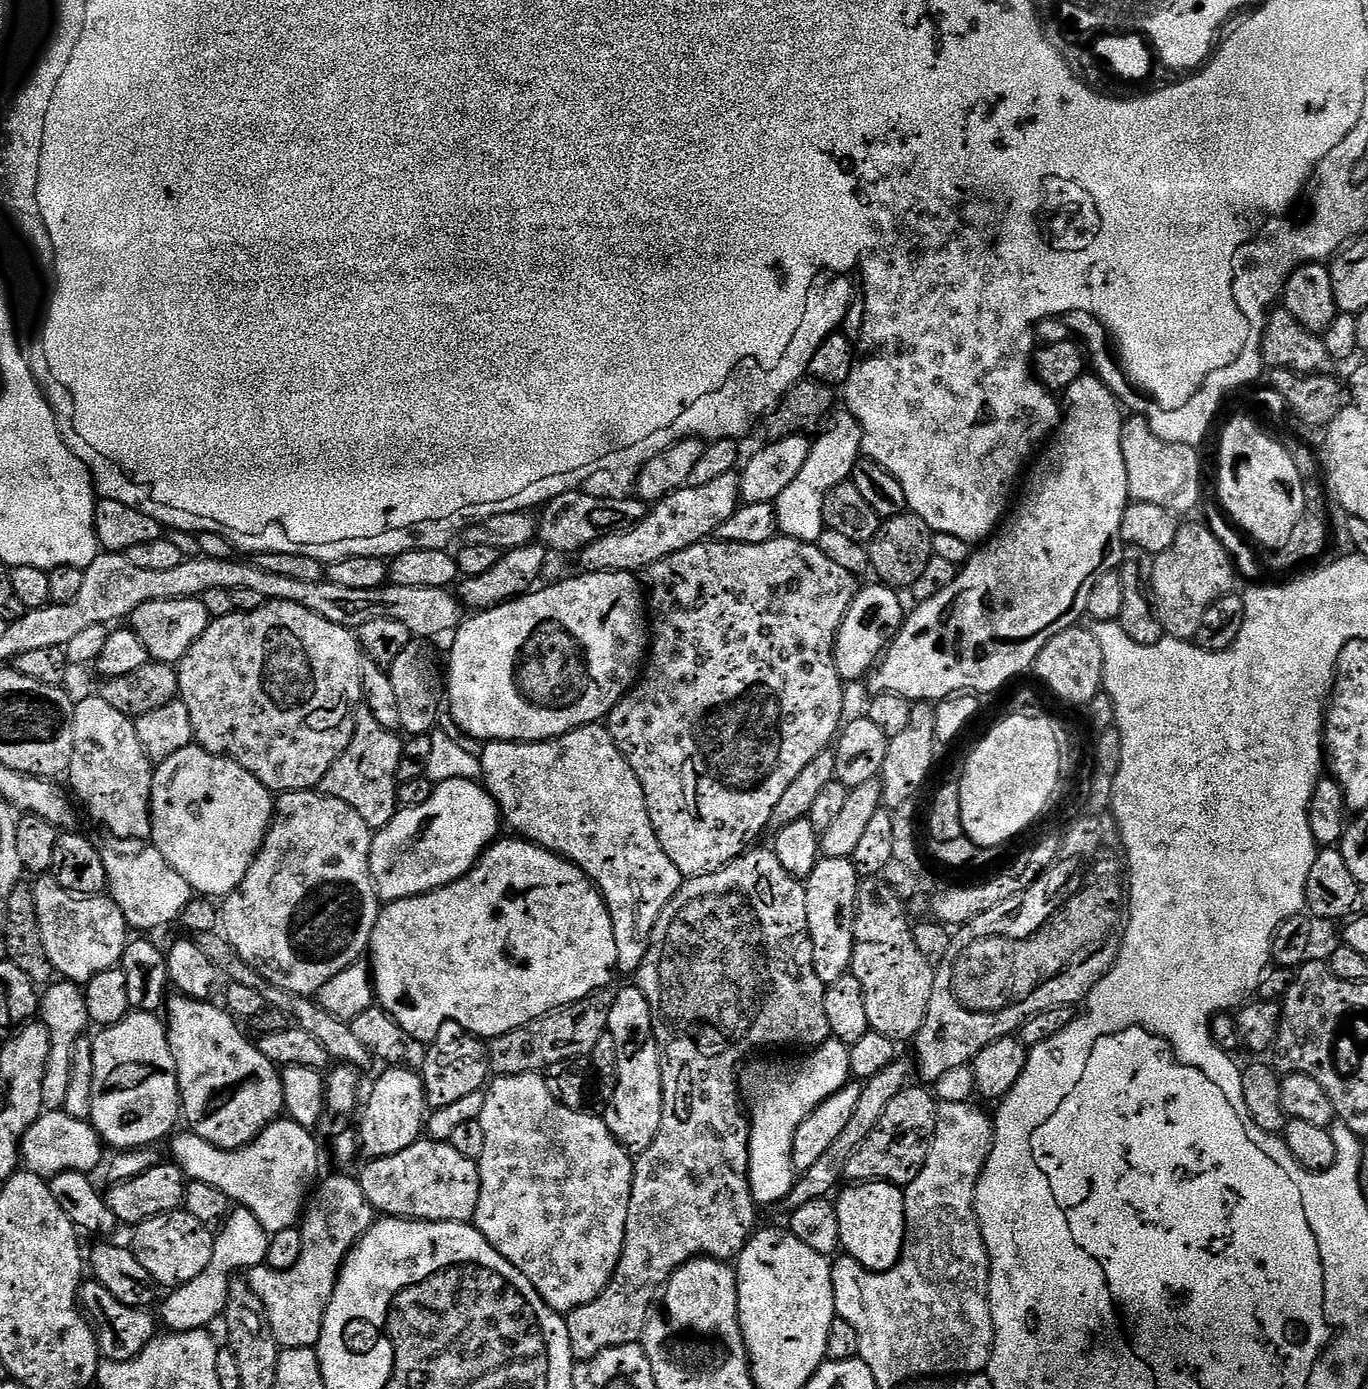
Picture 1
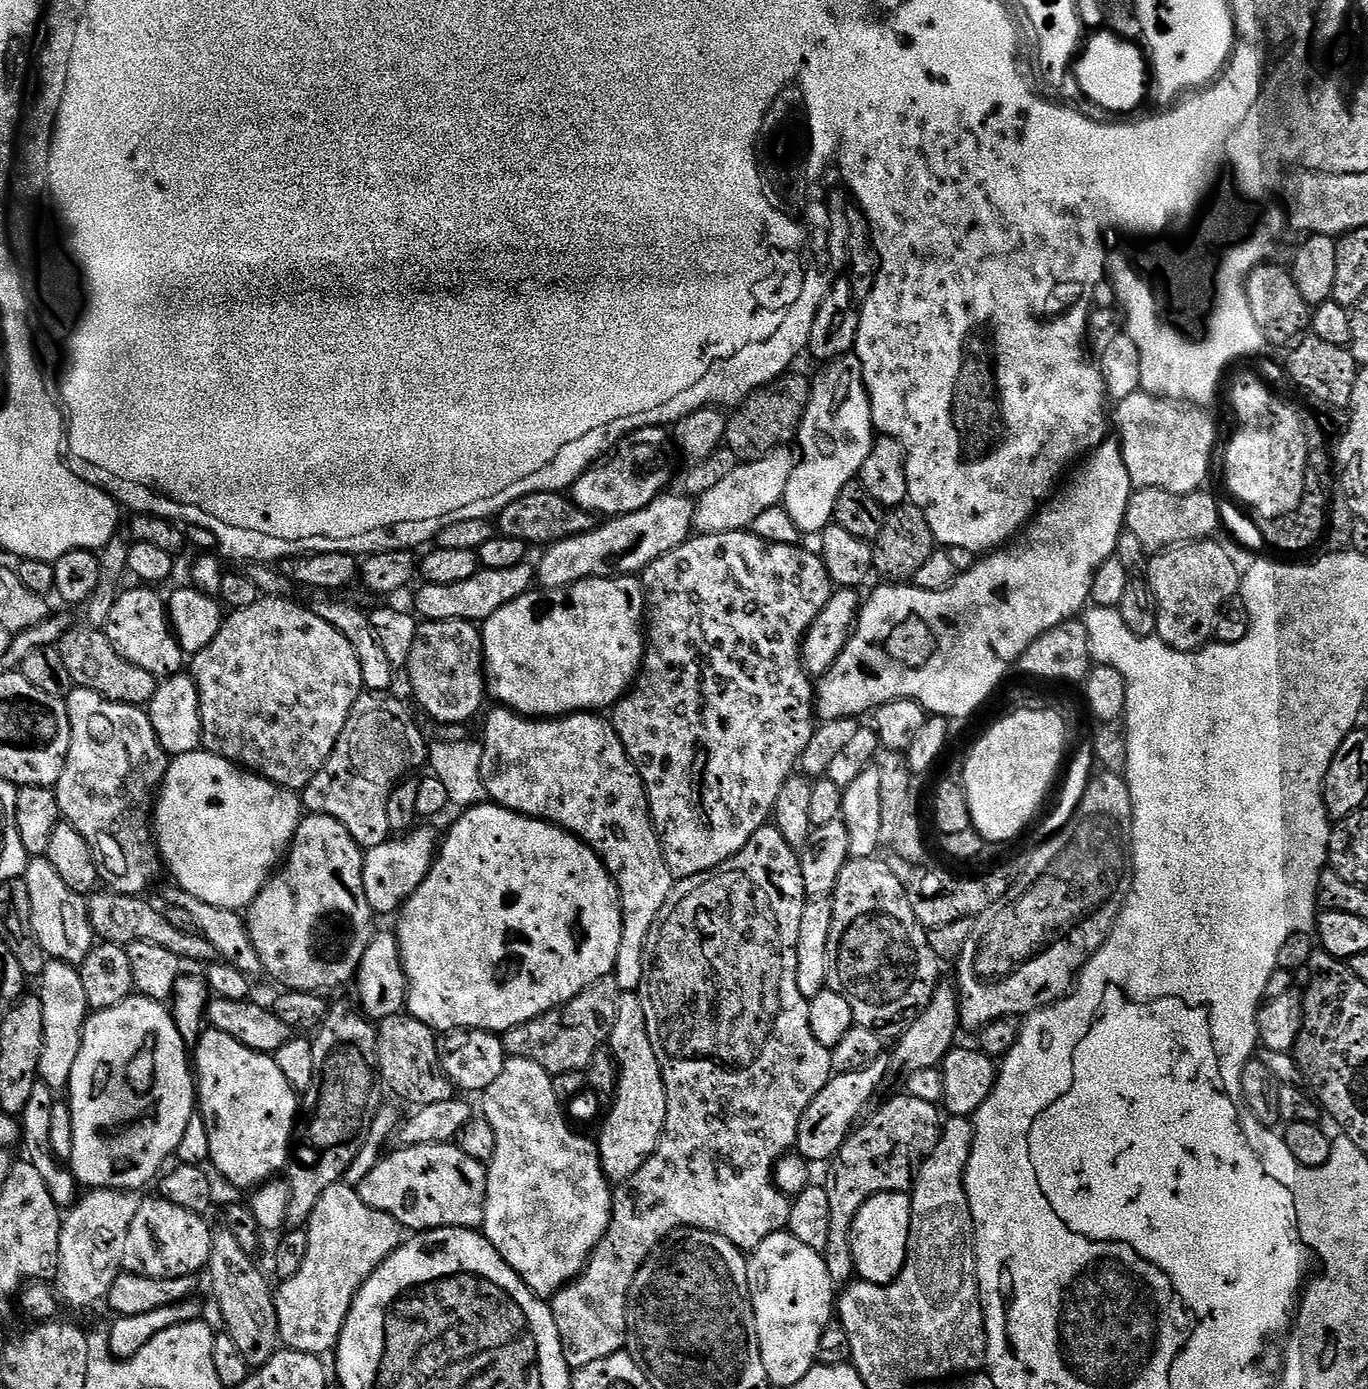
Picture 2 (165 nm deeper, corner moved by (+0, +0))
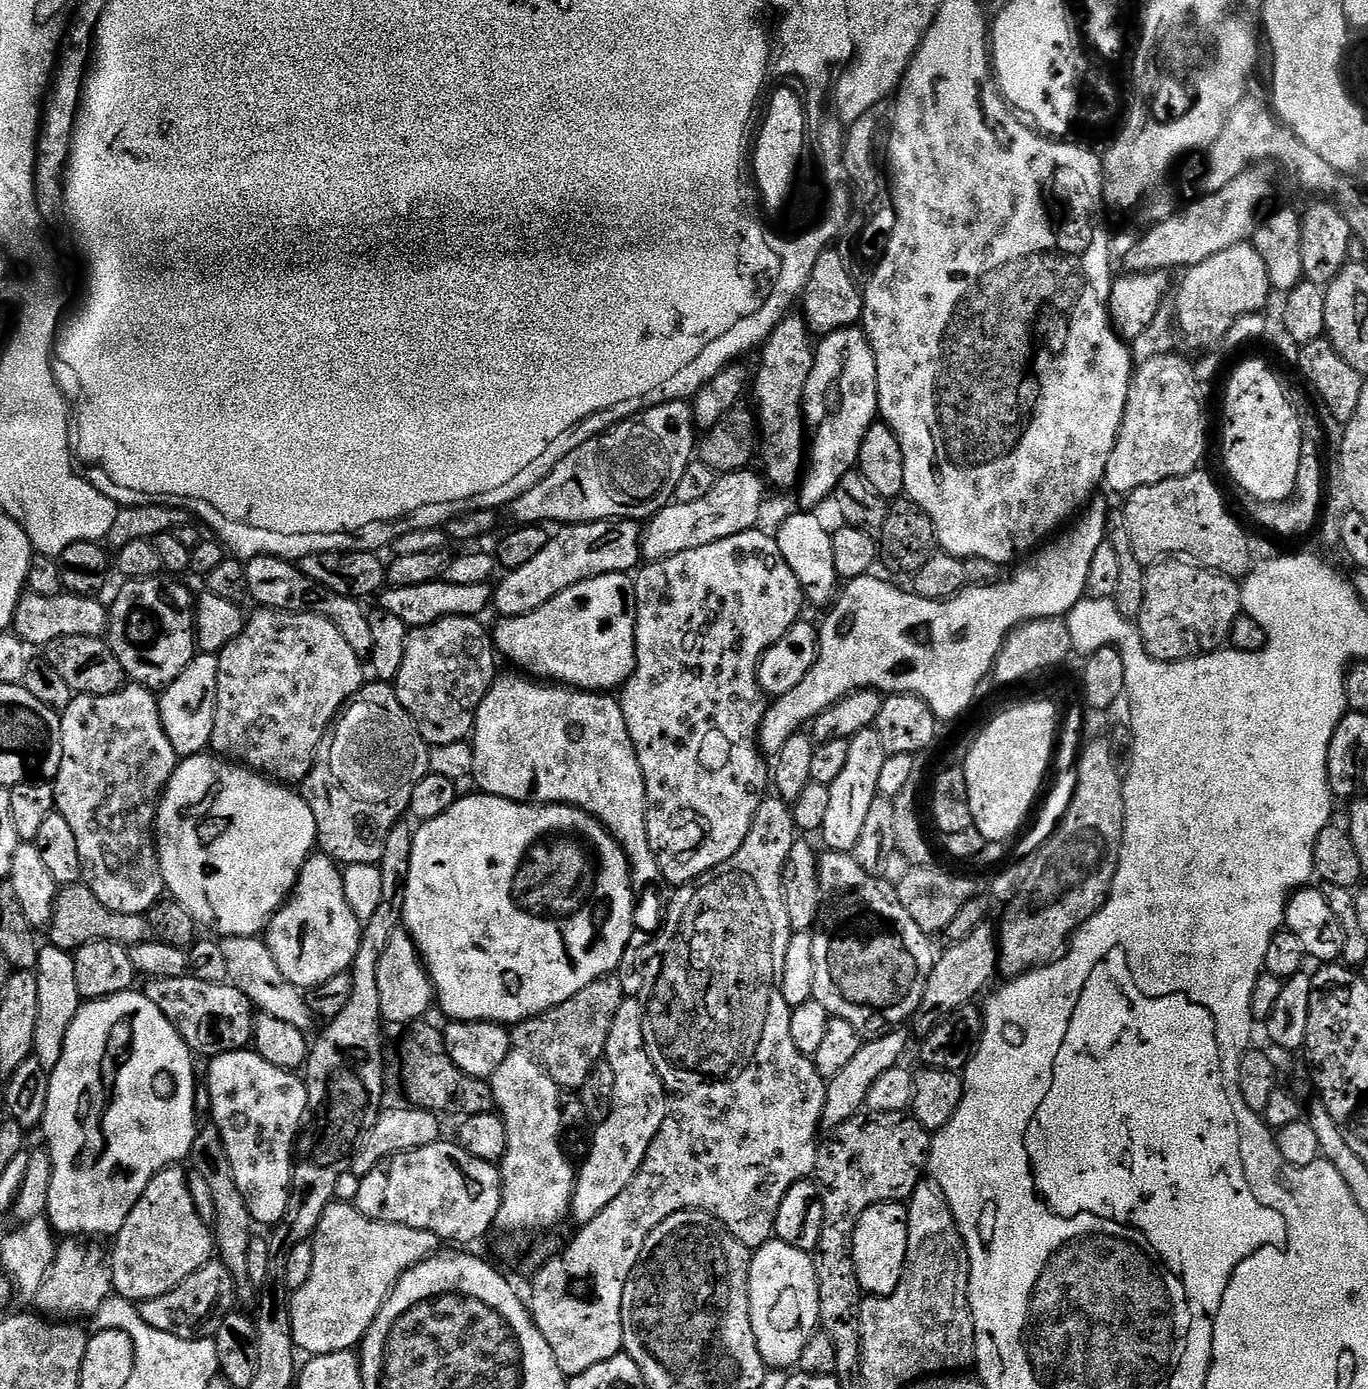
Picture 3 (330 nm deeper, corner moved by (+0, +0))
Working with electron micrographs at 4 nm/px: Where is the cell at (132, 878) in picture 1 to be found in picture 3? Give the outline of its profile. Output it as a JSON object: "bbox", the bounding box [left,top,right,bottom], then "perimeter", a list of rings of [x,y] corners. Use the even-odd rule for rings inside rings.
{"bbox":[220,936,314,1030],"perimeter":[[[229,936],[220,940],[222,954],[226,958],[228,979],[249,999],[263,1015],[282,1018],[282,1022],[290,1022],[305,1030],[311,1029],[314,1017],[310,1006],[304,1000],[304,992],[288,980],[278,970],[278,962],[274,962],[274,954],[270,954],[267,943],[254,936]]]}

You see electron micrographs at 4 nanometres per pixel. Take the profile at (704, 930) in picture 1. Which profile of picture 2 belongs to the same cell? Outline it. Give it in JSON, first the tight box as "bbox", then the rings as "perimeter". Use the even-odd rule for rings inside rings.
{"bbox":[550,826,834,1369],"perimeter":[[[765,826],[759,828],[750,838],[750,842],[746,842],[746,846],[742,846],[742,850],[738,850],[738,854],[730,857],[725,864],[720,864],[710,872],[677,879],[672,890],[671,903],[660,913],[660,919],[654,922],[644,947],[644,973],[638,995],[642,1002],[642,1010],[646,1010],[650,1046],[654,1046],[654,1054],[658,1058],[658,1066],[664,1079],[664,1089],[668,1099],[666,1122],[652,1157],[629,1180],[615,1185],[612,1194],[610,1226],[602,1242],[598,1242],[598,1246],[592,1251],[588,1265],[576,1279],[551,1297],[550,1307],[554,1314],[554,1326],[558,1326],[558,1334],[569,1369],[585,1368],[590,1366],[590,1362],[610,1358],[625,1347],[628,1338],[630,1286],[648,1255],[654,1249],[661,1247],[671,1232],[677,1232],[680,1228],[701,1228],[726,1238],[736,1248],[755,1250],[767,1236],[787,1229],[792,1200],[785,1196],[776,1184],[774,1175],[776,1163],[795,1149],[798,1122],[802,1114],[806,1114],[806,1106],[810,1106],[810,1102],[820,1093],[822,1086],[826,1086],[834,1075],[832,1049],[822,1046],[822,1042],[814,1038],[810,1030],[810,1002],[802,994],[802,990],[798,990],[796,947],[805,903],[804,879],[799,855],[788,845],[786,838],[782,838],[782,834],[775,826]]]}

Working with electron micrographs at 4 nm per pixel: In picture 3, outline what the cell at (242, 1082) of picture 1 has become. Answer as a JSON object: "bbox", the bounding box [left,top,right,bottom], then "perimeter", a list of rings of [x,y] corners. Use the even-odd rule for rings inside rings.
{"bbox":[206,1050,308,1226],"perimeter":[[[255,1050],[222,1053],[220,1056],[211,1057],[207,1061],[207,1064],[208,1081],[206,1081],[206,1087],[209,1090],[210,1096],[209,1109],[210,1114],[212,1114],[211,1123],[219,1130],[222,1142],[226,1146],[226,1154],[230,1158],[230,1166],[234,1170],[234,1182],[238,1182],[238,1191],[242,1193],[242,1198],[246,1198],[246,1206],[250,1210],[253,1221],[257,1225],[269,1224],[269,1226],[275,1226],[283,1221],[286,1210],[288,1209],[288,1203],[290,1202],[294,1145],[297,1143],[302,1131],[302,1125],[308,1116],[308,1087],[304,1085],[303,1079],[295,1071],[279,1068],[278,1066],[270,1066],[270,1062],[266,1062],[266,1058],[259,1056]]]}

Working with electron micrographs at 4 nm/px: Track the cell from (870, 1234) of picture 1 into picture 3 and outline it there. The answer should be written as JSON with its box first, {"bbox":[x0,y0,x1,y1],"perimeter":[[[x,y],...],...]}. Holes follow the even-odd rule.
{"bbox":[852,1203,908,1296],"perimeter":[[[903,1203],[875,1204],[858,1218],[858,1226],[852,1235],[852,1261],[856,1267],[856,1277],[861,1289],[868,1296],[889,1296],[894,1294],[904,1276],[904,1263],[908,1253],[908,1210]]]}

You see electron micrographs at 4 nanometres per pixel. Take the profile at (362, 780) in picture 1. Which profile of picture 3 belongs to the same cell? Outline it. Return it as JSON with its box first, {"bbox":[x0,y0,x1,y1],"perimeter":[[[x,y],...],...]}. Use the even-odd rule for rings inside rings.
{"bbox":[302,682,430,866],"perimeter":[[[384,682],[379,687],[384,695],[361,690],[343,709],[331,729],[326,747],[312,766],[312,773],[302,784],[302,795],[314,814],[319,847],[344,866],[379,865],[390,830],[401,823],[403,816],[400,815],[408,812],[414,786],[418,786],[418,782],[422,782],[422,778],[429,773],[430,745],[424,741],[419,724],[398,702],[391,683]]]}

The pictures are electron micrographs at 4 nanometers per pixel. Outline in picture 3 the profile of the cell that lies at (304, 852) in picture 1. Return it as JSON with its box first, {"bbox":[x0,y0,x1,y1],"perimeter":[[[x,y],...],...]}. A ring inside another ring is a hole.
{"bbox":[266,854,362,990],"perimeter":[[[313,854],[302,866],[291,896],[272,915],[266,929],[266,943],[288,983],[307,990],[351,969],[358,954],[361,931],[362,921],[346,900],[341,865],[327,854]]]}

